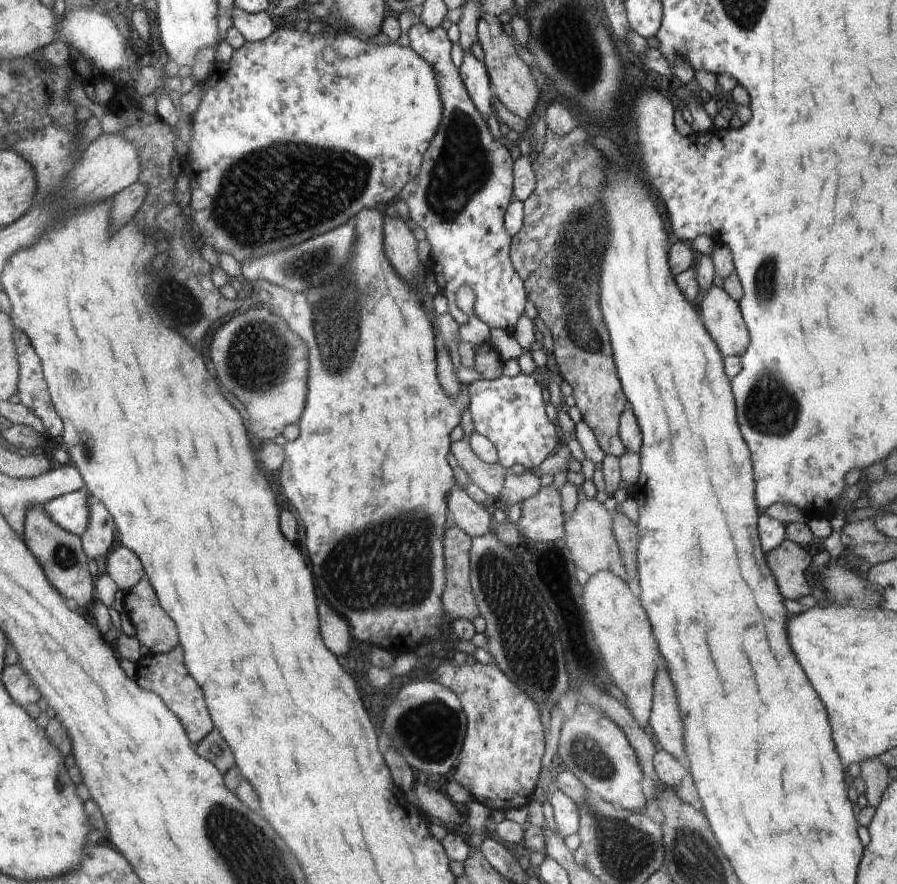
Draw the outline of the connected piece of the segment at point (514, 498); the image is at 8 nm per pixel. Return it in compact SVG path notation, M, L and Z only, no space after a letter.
M506 470L507 477L500 498L500 503L506 509L518 501L530 499L538 494L541 480L536 471L526 471L521 476L516 476L511 470Z

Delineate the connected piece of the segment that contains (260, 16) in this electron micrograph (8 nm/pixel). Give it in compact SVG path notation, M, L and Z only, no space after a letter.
M235 4L231 8L230 20L232 24L244 35L247 41L261 41L274 32L275 25L272 18L262 11L249 13L243 11Z

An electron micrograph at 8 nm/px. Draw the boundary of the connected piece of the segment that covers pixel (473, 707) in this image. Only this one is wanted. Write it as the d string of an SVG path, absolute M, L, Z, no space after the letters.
M444 662L436 668L434 676L435 681L447 686L455 695L460 697L463 712L467 718L467 729L456 762L453 780L462 784L474 800L480 801L490 811L506 812L528 806L539 777L542 745L541 714L535 702L531 701L526 691L519 689L494 663L483 665L479 662L475 664L465 662L459 666L452 666L452 664Z

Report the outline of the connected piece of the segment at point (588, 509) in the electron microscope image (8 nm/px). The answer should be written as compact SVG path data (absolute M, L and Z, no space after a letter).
M581 493L579 503L572 516L563 523L565 536L560 543L564 554L572 556L578 569L594 576L600 571L610 571L618 575L626 584L629 582L625 564L613 531L612 512L608 511L603 504L596 499L588 499Z

